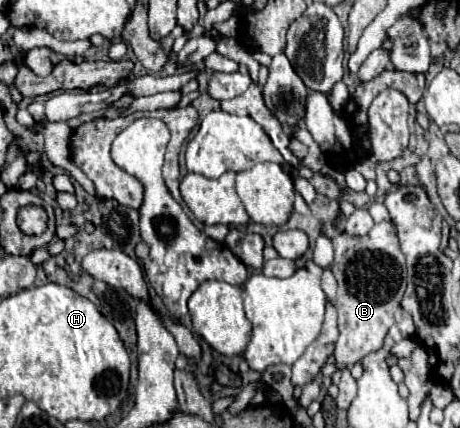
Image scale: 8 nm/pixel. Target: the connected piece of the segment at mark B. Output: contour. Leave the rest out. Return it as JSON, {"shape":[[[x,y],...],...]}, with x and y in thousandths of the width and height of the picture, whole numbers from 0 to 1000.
{"shape":[[[824,519],[793,551],[728,551],[728,612],[720,631],[733,650],[733,729],[737,794],[728,804],[728,846],[741,860],[776,850],[789,832],[828,818],[833,794],[854,757],[854,734],[880,682],[880,598],[867,579],[854,519]]]}

